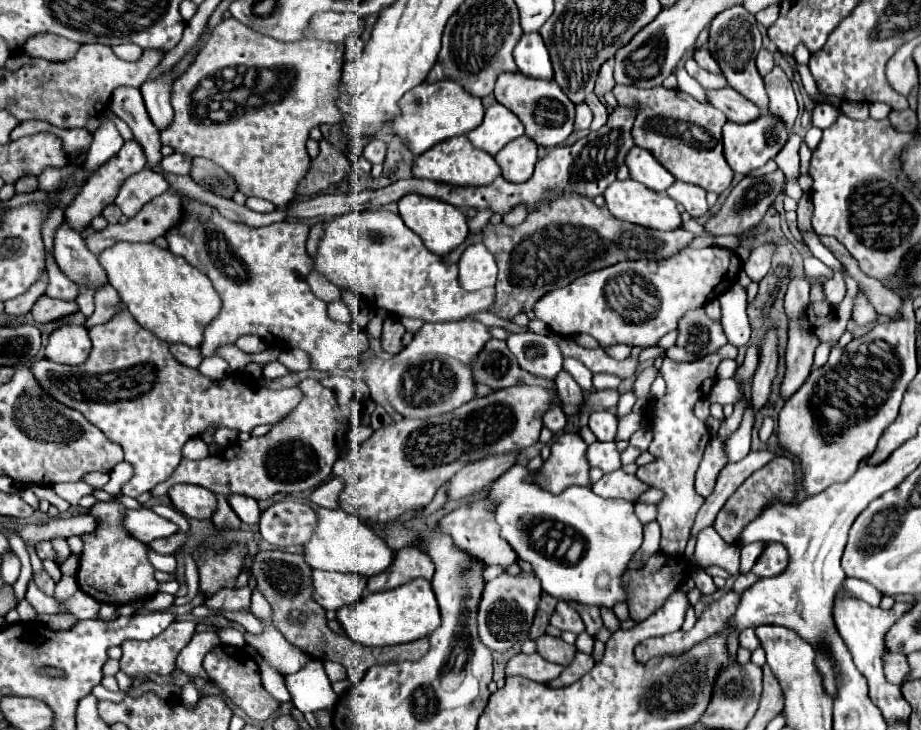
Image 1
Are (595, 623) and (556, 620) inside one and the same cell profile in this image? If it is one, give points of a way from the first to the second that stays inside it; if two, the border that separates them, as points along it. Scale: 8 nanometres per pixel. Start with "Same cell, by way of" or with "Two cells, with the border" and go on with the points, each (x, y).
Two cells, with the border (567, 601), (567, 604), (572, 606), (583, 619), (586, 631)

